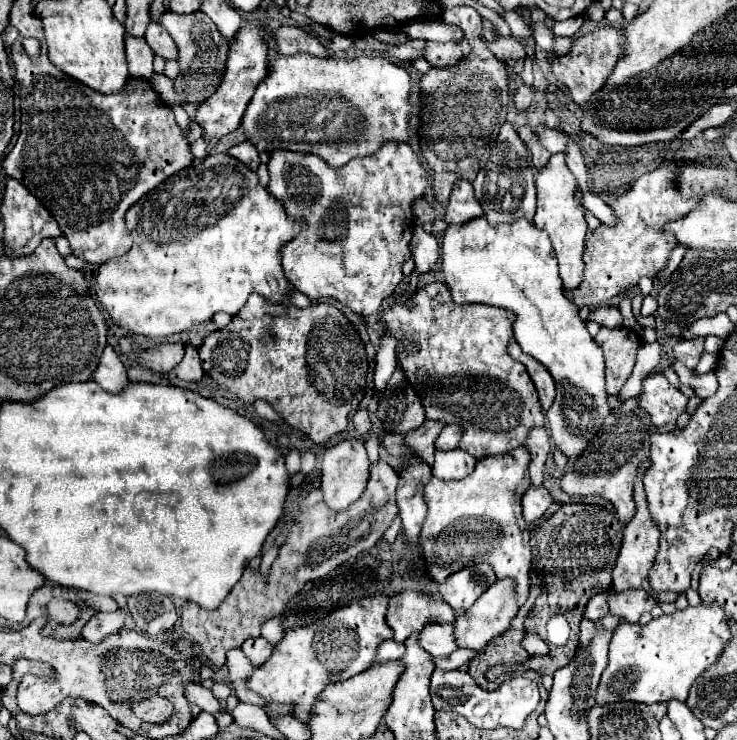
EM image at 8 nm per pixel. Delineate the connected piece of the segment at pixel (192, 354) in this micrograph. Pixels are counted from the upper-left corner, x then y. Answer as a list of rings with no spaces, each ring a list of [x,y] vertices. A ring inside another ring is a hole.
[[[186,346],[186,354],[182,362],[174,368],[174,372],[180,380],[186,380],[186,382],[198,382],[204,376],[204,370],[200,366],[200,356],[194,346]]]

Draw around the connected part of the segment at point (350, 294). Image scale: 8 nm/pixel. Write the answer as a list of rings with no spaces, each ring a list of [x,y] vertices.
[[[382,142],[380,144],[380,154],[374,156],[366,156],[366,158],[352,158],[346,166],[340,168],[330,168],[326,162],[322,162],[322,158],[314,156],[314,154],[296,154],[296,152],[288,152],[288,150],[274,150],[270,154],[270,162],[268,162],[268,172],[270,172],[270,182],[268,182],[268,190],[274,198],[278,198],[278,202],[284,204],[286,214],[304,220],[308,224],[306,230],[302,230],[302,234],[298,234],[296,238],[292,238],[292,242],[288,242],[286,246],[282,246],[282,270],[284,276],[288,278],[288,282],[302,294],[306,294],[312,302],[322,300],[322,298],[334,298],[340,304],[348,306],[350,310],[362,314],[364,318],[376,318],[380,312],[380,304],[382,300],[386,300],[388,296],[394,294],[394,290],[398,288],[398,284],[402,282],[402,266],[404,262],[412,256],[410,254],[410,240],[412,240],[412,230],[414,230],[414,222],[412,222],[412,202],[420,196],[424,196],[424,190],[428,186],[428,172],[422,166],[422,160],[414,154],[414,150],[406,144],[406,142]]]

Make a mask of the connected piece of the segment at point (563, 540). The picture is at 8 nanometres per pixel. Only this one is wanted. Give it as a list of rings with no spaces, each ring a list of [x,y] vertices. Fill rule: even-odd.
[[[562,504],[550,518],[542,520],[530,538],[532,546],[532,570],[536,570],[542,592],[546,596],[546,606],[540,606],[536,600],[536,606],[526,618],[526,628],[538,632],[538,628],[544,628],[542,622],[546,622],[552,614],[562,614],[572,626],[572,636],[564,646],[550,646],[548,656],[536,656],[528,660],[528,668],[536,670],[538,674],[552,676],[558,668],[566,666],[578,648],[578,632],[580,632],[580,620],[584,614],[584,608],[588,600],[600,592],[610,590],[612,586],[612,570],[616,564],[618,550],[622,546],[622,524],[606,510],[598,510],[594,506],[584,504]],[[548,608],[548,614],[540,614]]]

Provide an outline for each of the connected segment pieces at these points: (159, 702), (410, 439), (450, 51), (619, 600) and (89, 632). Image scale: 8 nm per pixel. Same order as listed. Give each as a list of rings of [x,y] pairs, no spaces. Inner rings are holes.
[[[158,696],[144,698],[132,710],[134,710],[134,714],[138,718],[142,718],[146,722],[152,722],[152,724],[162,724],[162,722],[166,722],[174,714],[174,706],[168,700],[158,698]]]
[[[426,420],[418,430],[412,430],[404,436],[406,446],[410,448],[412,456],[418,456],[426,464],[434,464],[434,440],[438,438],[440,430],[444,428],[442,422]]]
[[[428,42],[422,56],[428,60],[430,66],[448,68],[448,66],[454,66],[464,54],[462,54],[462,50],[460,50],[458,44],[436,44],[436,42]]]
[[[626,590],[626,592],[610,592],[608,594],[608,608],[612,614],[622,616],[628,622],[638,622],[638,618],[644,612],[650,612],[658,600],[650,598],[650,594],[646,590]]]
[[[110,612],[110,614],[96,614],[84,628],[82,628],[82,638],[86,638],[88,642],[102,642],[102,638],[118,632],[124,626],[124,612]]]

